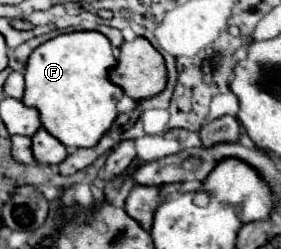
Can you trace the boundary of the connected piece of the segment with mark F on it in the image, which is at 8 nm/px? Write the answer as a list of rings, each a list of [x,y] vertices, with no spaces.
[[[75,31],[57,35],[39,45],[25,69],[23,103],[39,111],[43,129],[67,147],[95,147],[99,137],[117,117],[117,101],[123,91],[107,77],[115,65],[111,43],[99,31]]]

